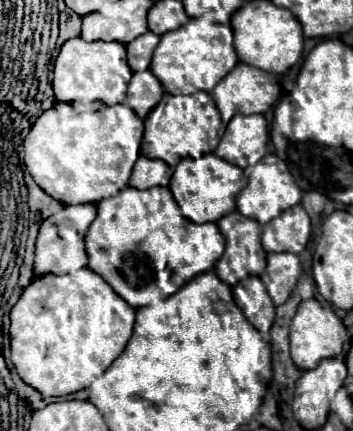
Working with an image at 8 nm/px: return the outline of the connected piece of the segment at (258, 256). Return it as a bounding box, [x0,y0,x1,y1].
[215,211,266,285]

